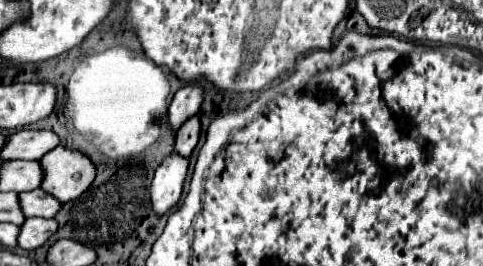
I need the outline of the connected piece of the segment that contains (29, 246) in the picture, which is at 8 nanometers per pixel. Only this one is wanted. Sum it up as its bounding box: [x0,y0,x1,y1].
[17,218,57,250]

